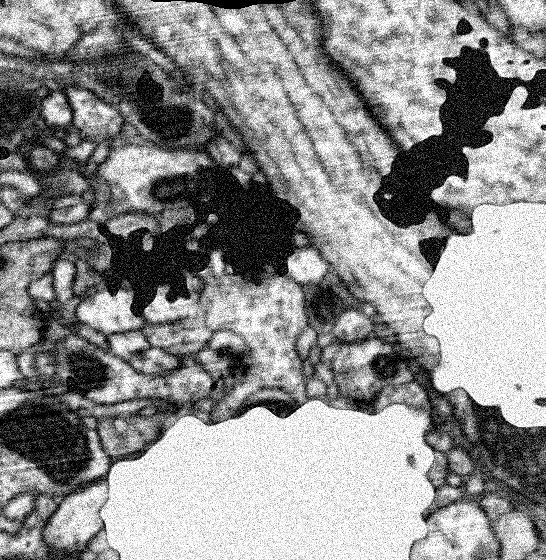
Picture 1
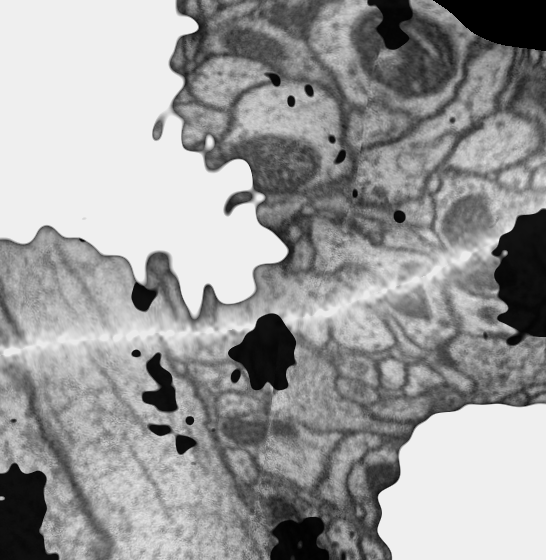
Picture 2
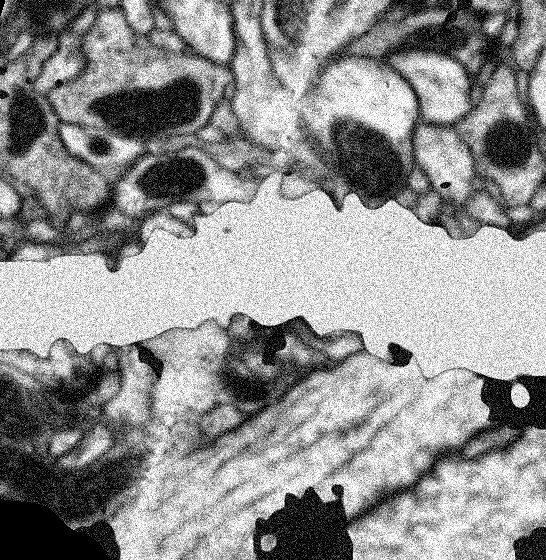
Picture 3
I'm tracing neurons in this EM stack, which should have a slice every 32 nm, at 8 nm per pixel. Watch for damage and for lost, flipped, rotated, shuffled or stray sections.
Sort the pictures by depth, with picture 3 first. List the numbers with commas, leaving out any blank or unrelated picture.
3, 2, 1

